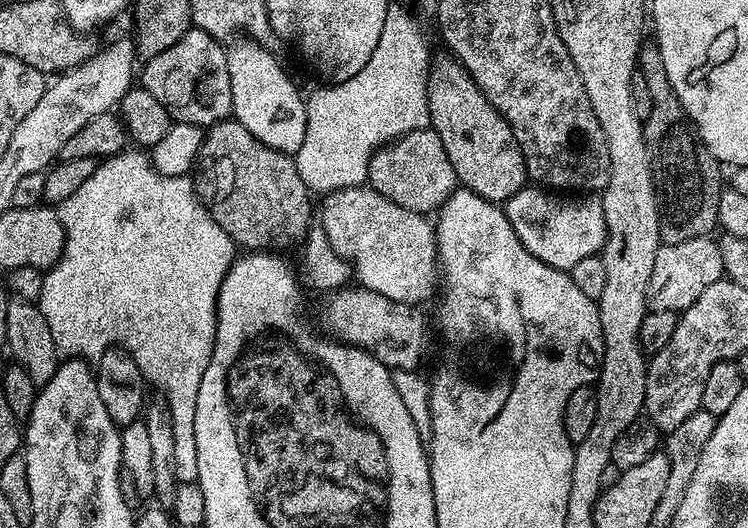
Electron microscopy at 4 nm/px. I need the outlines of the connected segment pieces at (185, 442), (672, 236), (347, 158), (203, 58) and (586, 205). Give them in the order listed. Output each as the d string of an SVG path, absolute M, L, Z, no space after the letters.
M125 150L117 156L101 159L97 163L94 174L70 194L58 206L60 224L64 228L64 253L58 258L53 268L44 272L42 282L42 294L38 301L38 307L42 318L46 318L46 326L50 326L50 334L54 338L54 346L57 353L68 358L83 358L89 362L100 359L107 348L119 346L126 349L134 362L138 362L138 370L142 370L145 381L152 384L161 392L163 403L168 406L170 422L172 423L172 453L174 462L172 469L176 472L176 479L182 484L194 484L198 478L198 445L194 443L194 410L198 410L198 386L202 386L202 374L206 366L210 366L210 358L214 350L214 338L216 337L216 299L218 290L224 281L224 275L228 273L232 261L237 259L238 245L214 222L214 218L204 208L204 203L196 197L196 187L192 185L187 175L167 176L162 174L152 165L149 153L144 150Z
M663 70L655 71L644 72L646 86L650 86L650 118L642 123L656 201L660 207L660 242L673 244L717 231L722 165L712 158L710 150L700 141L678 94L674 94L674 86L670 86L670 78L666 78Z
M396 2L389 3L386 22L382 22L382 38L378 38L378 46L374 46L370 62L366 62L366 66L362 66L362 70L358 70L354 78L329 83L329 88L320 88L312 97L307 97L306 138L302 138L302 146L294 153L294 159L298 174L302 174L302 182L306 182L309 190L327 194L340 188L363 185L368 178L370 158L377 148L398 136L405 136L407 132L429 127L429 67L428 40L424 37L419 22L406 9L399 8Z
M198 27L191 28L170 50L162 50L154 58L143 61L144 73L139 73L139 83L150 92L165 107L173 121L181 124L199 124L211 126L219 120L226 120L232 116L232 87L230 86L230 66L228 53L221 41L215 40L206 30Z
M525 186L507 200L503 209L522 246L526 246L534 258L546 262L546 266L571 270L574 262L597 255L604 247L608 231L604 206L599 199L565 198L540 186Z

